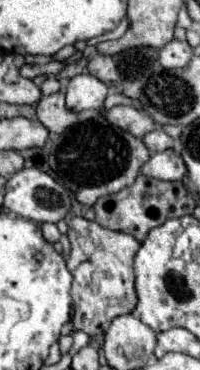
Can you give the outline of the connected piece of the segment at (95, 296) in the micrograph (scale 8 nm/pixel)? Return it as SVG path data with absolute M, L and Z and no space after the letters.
M85 217L69 219L67 235L71 241L67 269L73 275L73 331L85 331L89 337L103 335L117 315L131 313L137 305L133 257L139 251L139 241L129 233L105 229Z

